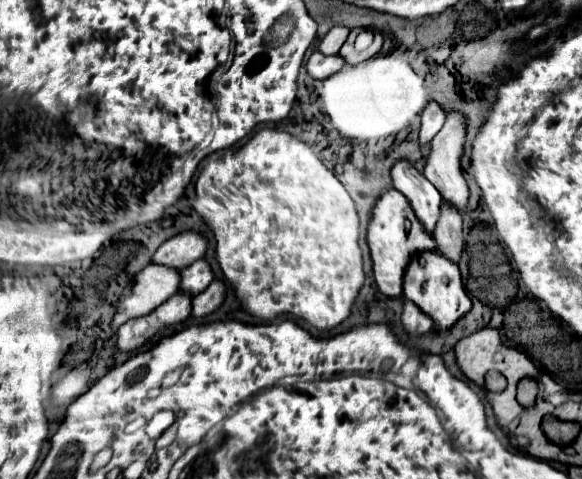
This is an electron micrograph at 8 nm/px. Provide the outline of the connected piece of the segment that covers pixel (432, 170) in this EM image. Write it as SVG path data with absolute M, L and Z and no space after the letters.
M456 110L446 112L446 122L440 128L440 132L432 138L430 156L424 166L424 176L436 186L442 198L448 198L460 212L466 208L466 202L468 202L468 186L466 186L462 168L460 168L460 158L464 154L464 142L466 142L466 116L462 116Z

